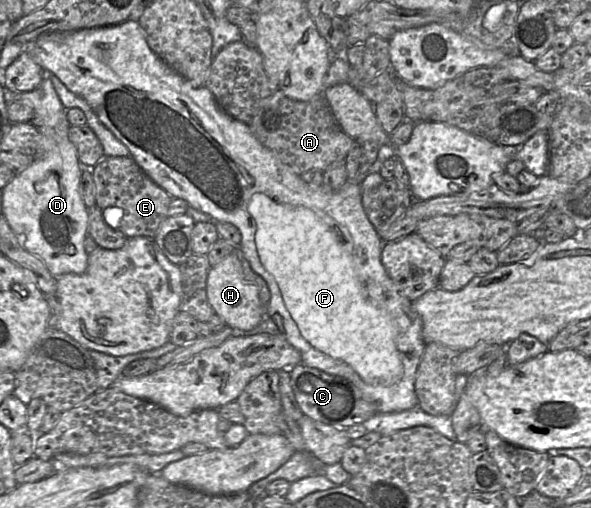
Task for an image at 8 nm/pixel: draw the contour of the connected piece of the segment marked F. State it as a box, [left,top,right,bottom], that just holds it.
[25,19,426,413]

